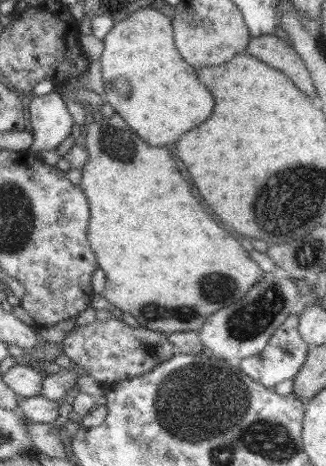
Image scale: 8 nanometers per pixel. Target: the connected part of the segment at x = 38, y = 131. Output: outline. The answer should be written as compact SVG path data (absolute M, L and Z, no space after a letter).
M55 90L29 98L30 126L34 135L30 152L56 149L71 134L74 121L66 103Z

